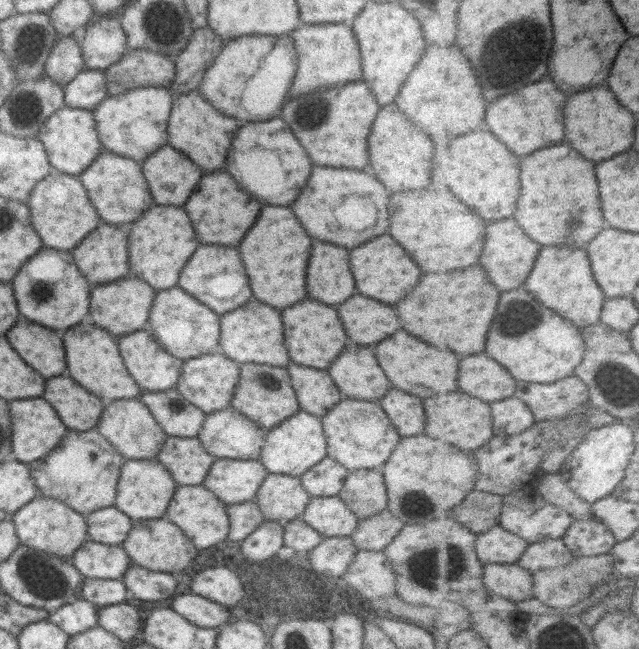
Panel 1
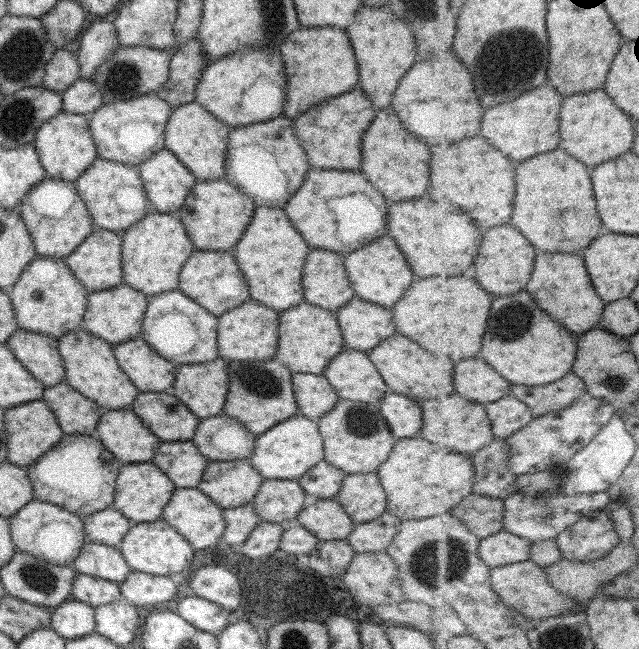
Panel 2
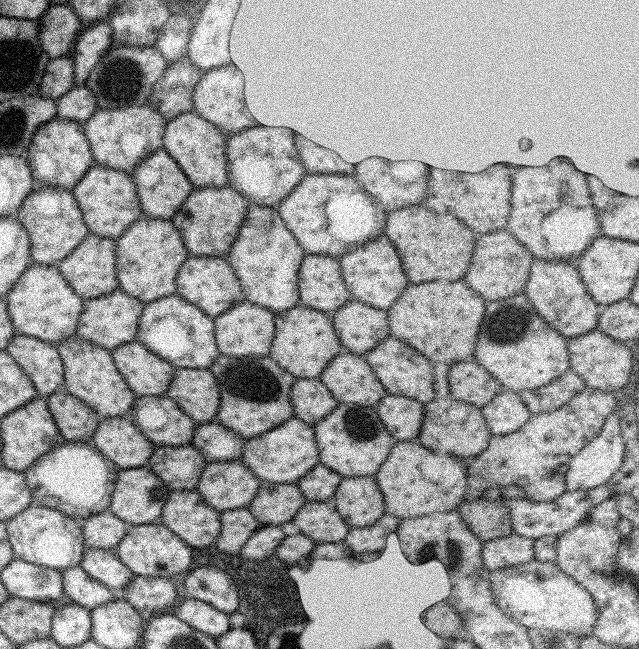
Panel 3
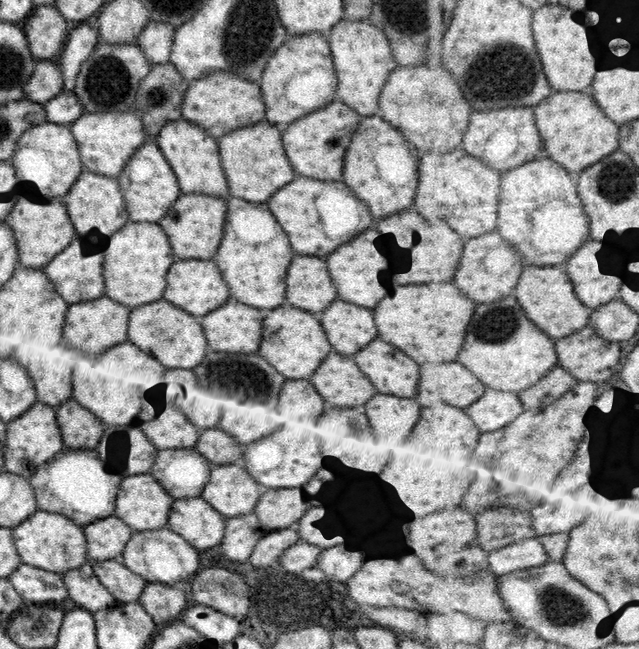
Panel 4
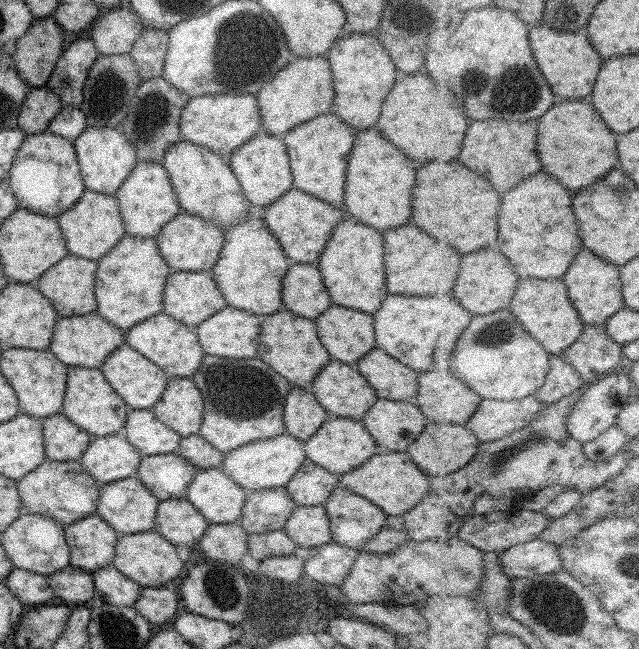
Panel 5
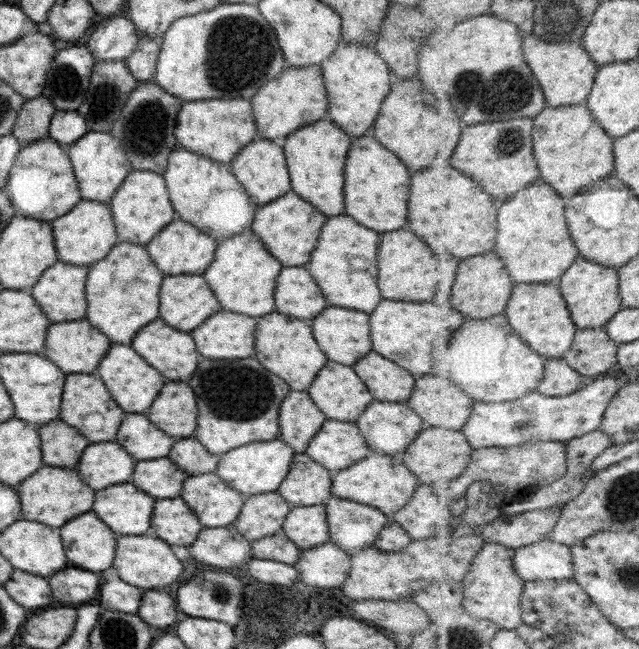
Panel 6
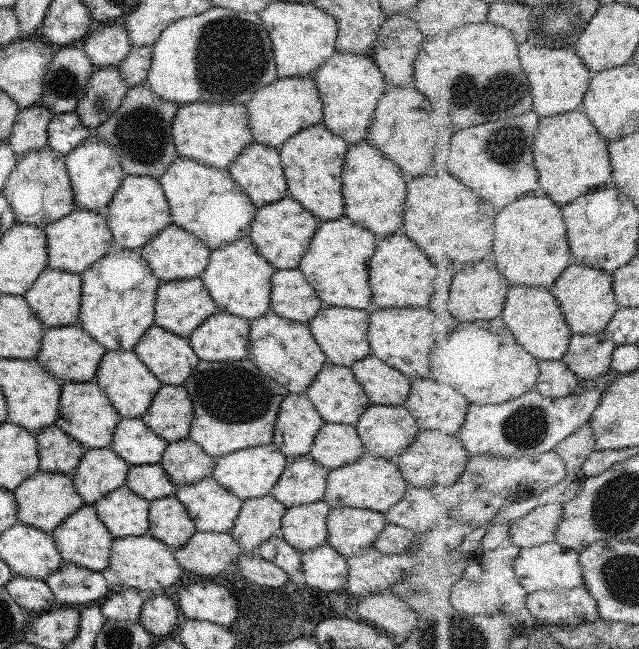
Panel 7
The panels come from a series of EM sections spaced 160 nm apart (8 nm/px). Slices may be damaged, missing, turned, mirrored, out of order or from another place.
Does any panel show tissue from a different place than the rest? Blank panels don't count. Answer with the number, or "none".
none

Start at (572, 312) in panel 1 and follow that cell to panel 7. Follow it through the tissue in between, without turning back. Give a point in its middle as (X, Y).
(535, 315)

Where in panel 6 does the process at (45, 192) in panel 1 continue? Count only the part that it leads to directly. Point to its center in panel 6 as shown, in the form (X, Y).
(24, 251)

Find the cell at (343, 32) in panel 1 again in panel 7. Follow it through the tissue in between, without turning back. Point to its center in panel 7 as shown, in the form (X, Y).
(286, 106)

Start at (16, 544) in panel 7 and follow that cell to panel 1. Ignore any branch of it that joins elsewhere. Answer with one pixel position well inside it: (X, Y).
(46, 525)

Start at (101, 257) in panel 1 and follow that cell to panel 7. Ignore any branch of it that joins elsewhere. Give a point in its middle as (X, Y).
(54, 297)

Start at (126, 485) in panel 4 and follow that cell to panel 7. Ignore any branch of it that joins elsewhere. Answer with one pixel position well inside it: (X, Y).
(124, 515)

